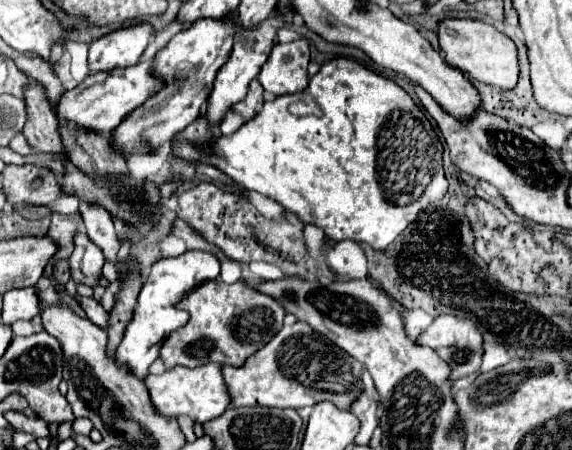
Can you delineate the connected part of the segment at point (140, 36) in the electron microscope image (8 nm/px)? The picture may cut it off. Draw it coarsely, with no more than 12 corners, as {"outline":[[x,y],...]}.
{"outline":[[153,28],[115,30],[89,46],[89,74],[133,66]]}

